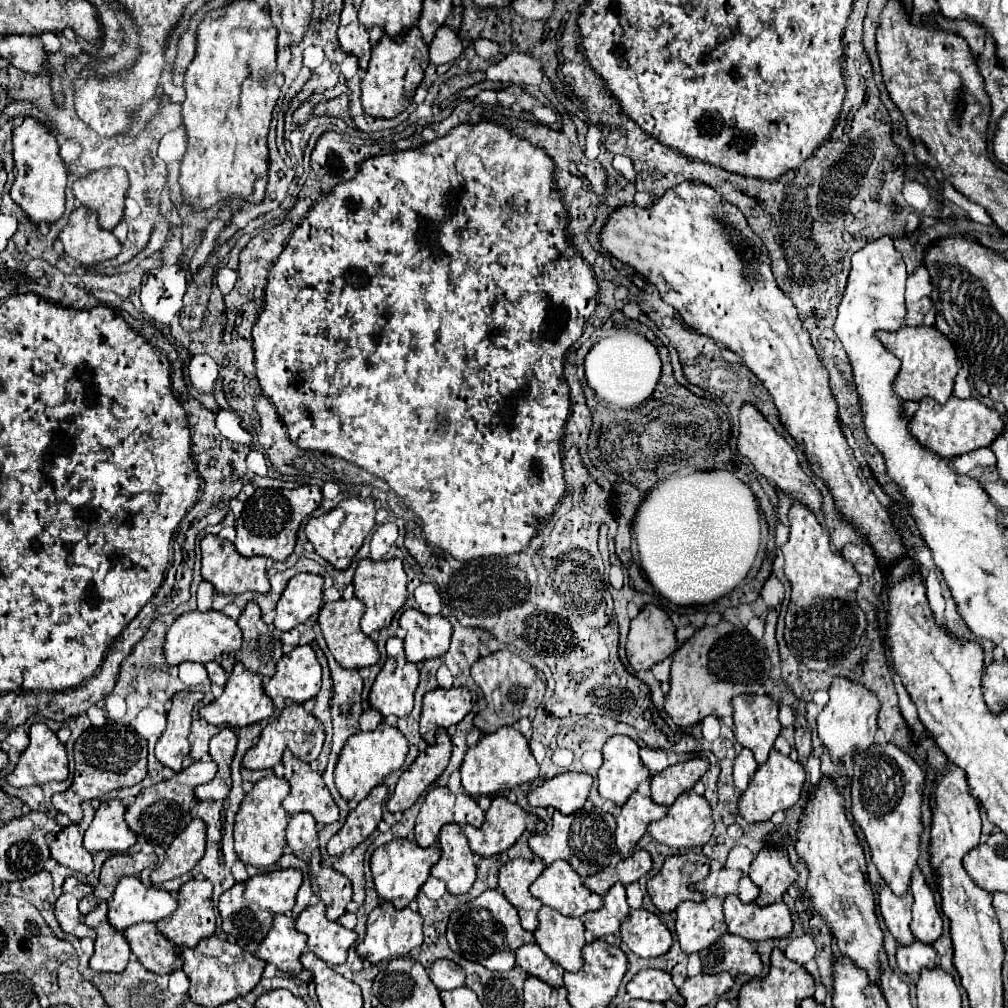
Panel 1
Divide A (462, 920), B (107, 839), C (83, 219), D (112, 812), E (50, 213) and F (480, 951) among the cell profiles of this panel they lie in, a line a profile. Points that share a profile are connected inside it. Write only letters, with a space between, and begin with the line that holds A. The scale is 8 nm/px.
A F
B D
C
E

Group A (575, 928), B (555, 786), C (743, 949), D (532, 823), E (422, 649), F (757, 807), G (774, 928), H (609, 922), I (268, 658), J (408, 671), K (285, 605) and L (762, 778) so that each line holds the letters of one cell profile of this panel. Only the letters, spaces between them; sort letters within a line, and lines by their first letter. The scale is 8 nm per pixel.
A
B
C
D
E
F L
G
H
I
J
K

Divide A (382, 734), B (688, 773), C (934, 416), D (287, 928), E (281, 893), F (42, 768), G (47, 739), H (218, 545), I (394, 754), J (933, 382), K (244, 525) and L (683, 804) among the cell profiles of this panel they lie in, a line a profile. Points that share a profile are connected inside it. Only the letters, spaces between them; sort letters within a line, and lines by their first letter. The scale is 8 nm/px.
A I
B
C
D
E
F G
H
J
K
L

